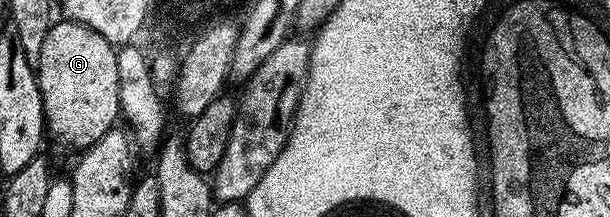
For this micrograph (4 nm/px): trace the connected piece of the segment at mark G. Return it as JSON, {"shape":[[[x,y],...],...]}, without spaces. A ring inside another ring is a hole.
{"shape":[[[54,21],[51,32],[47,32],[47,40],[43,40],[41,45],[39,64],[35,69],[39,92],[42,93],[45,128],[50,139],[53,137],[59,145],[66,146],[67,149],[73,150],[72,152],[80,152],[95,144],[108,130],[118,125],[121,101],[119,100],[117,50],[99,32],[79,22]]]}

